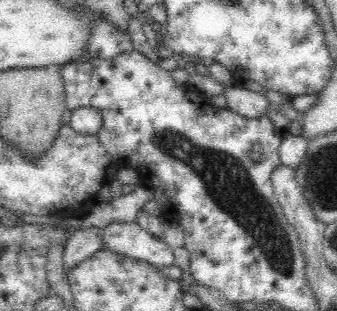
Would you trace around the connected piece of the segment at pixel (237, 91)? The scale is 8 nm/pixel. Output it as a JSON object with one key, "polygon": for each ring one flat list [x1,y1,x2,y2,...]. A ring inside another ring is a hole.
{"polygon":[[240,83,226,88,223,95,228,101,227,109,245,119,258,119,265,116,270,103,270,99,265,95,248,91]]}

